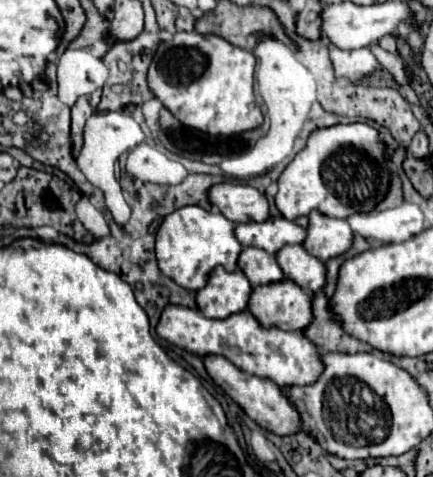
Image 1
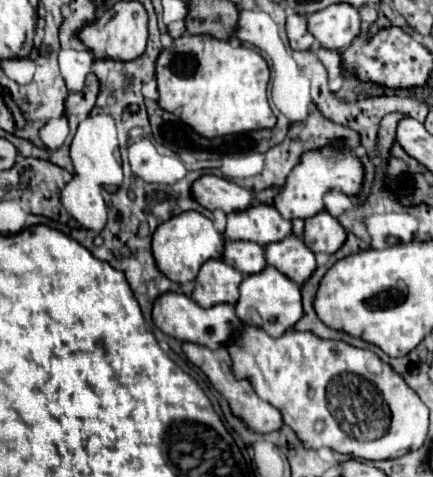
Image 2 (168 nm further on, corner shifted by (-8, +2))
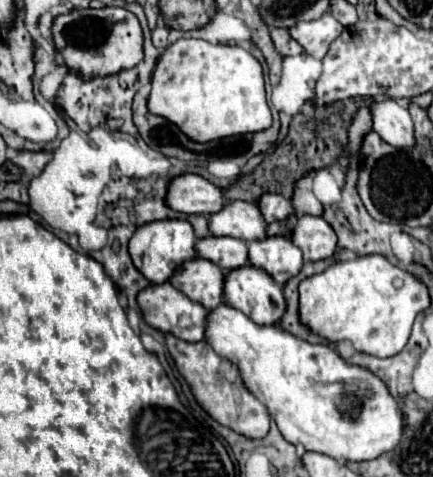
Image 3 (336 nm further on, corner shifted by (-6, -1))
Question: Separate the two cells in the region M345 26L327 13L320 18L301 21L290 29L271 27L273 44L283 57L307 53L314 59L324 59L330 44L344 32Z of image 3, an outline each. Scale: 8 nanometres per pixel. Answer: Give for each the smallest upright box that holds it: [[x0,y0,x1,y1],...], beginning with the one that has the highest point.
[[290,13,345,59],[271,27,305,57]]

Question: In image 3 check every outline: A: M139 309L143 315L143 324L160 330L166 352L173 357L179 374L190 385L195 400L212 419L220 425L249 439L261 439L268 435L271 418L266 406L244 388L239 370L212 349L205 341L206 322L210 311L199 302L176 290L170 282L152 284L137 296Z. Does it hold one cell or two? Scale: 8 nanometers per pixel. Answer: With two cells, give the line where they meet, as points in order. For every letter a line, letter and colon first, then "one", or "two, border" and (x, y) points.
A: two, border (163, 336), (166, 333), (171, 333), (175, 337), (180, 337), (192, 343), (204, 340)

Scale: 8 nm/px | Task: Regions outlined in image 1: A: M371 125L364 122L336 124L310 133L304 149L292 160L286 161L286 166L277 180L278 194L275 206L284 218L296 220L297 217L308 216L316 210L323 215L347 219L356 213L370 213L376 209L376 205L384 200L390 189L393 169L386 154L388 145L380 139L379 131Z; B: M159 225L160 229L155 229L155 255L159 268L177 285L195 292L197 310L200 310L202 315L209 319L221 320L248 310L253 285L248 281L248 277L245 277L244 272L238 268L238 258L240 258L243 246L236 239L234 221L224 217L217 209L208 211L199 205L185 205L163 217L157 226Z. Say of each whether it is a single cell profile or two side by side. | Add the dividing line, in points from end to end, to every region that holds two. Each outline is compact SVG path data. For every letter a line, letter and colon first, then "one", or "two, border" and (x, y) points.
A: one
B: two, border (238, 270), (229, 271), (219, 266), (209, 275), (205, 285), (194, 291)

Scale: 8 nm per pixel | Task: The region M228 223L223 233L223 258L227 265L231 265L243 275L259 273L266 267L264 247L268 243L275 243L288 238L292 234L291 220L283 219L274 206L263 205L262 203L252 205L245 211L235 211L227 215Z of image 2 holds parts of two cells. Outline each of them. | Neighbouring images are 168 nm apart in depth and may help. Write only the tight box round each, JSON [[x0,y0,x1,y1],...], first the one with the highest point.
[[223,203,292,247],[223,238,266,275]]

